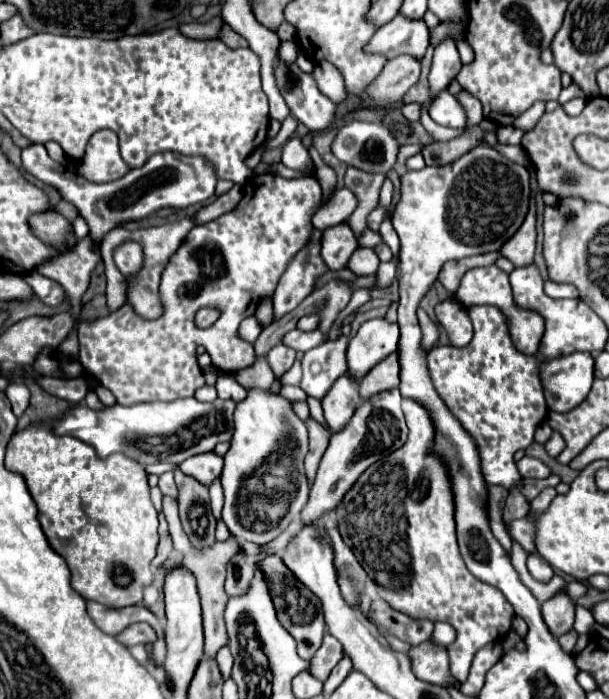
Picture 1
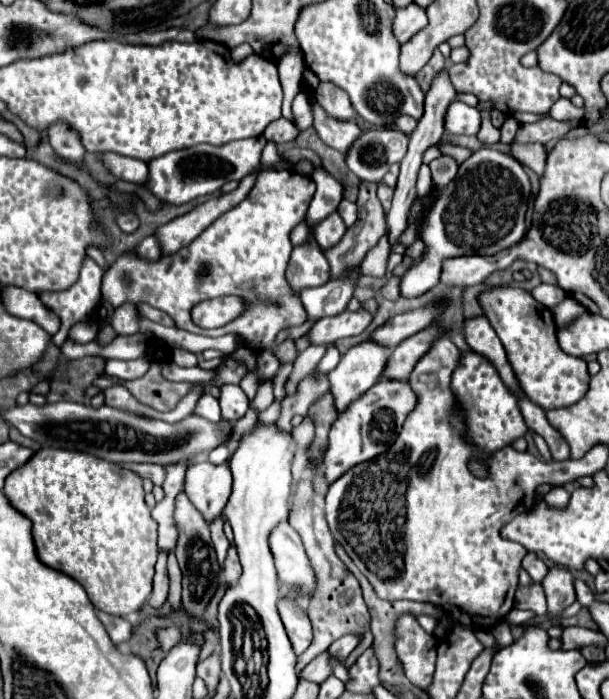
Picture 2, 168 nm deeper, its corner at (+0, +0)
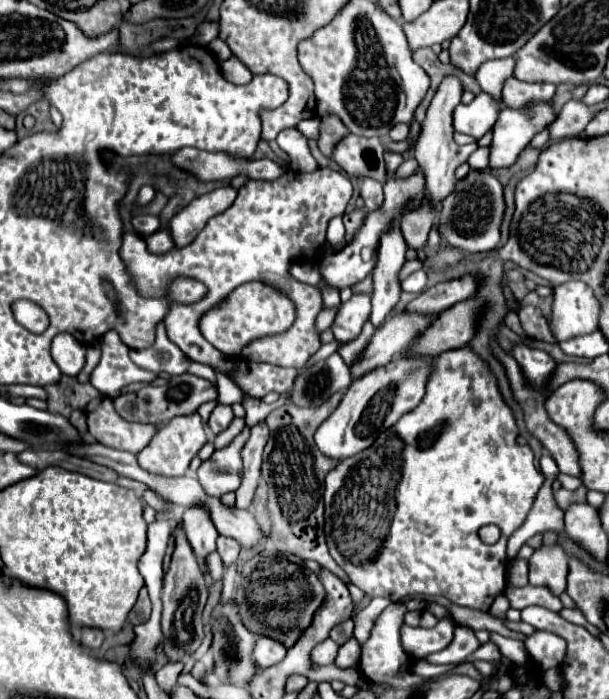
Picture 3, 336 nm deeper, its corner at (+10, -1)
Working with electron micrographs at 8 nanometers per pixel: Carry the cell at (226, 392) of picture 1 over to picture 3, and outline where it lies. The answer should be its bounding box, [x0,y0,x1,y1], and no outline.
[208,402,234,434]

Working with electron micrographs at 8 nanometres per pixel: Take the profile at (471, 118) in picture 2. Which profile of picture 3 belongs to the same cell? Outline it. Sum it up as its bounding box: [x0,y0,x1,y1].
[454,94,500,140]

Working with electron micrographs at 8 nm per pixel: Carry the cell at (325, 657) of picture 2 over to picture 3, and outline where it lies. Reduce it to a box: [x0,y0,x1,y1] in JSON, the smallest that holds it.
[312,638,338,666]

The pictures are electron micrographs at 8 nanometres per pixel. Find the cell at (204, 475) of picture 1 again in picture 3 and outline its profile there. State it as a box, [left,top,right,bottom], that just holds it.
[182,506,218,564]

